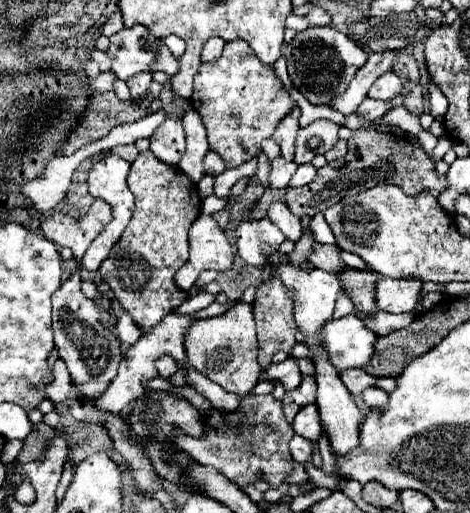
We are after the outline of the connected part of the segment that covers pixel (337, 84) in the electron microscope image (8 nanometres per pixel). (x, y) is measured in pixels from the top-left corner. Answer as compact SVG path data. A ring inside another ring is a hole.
M315 26L297 32L297 36L289 44L285 44L283 54L287 58L287 72L293 86L311 104L327 104L333 98L341 96L355 72L367 62L367 52L357 46L347 34L331 26Z

